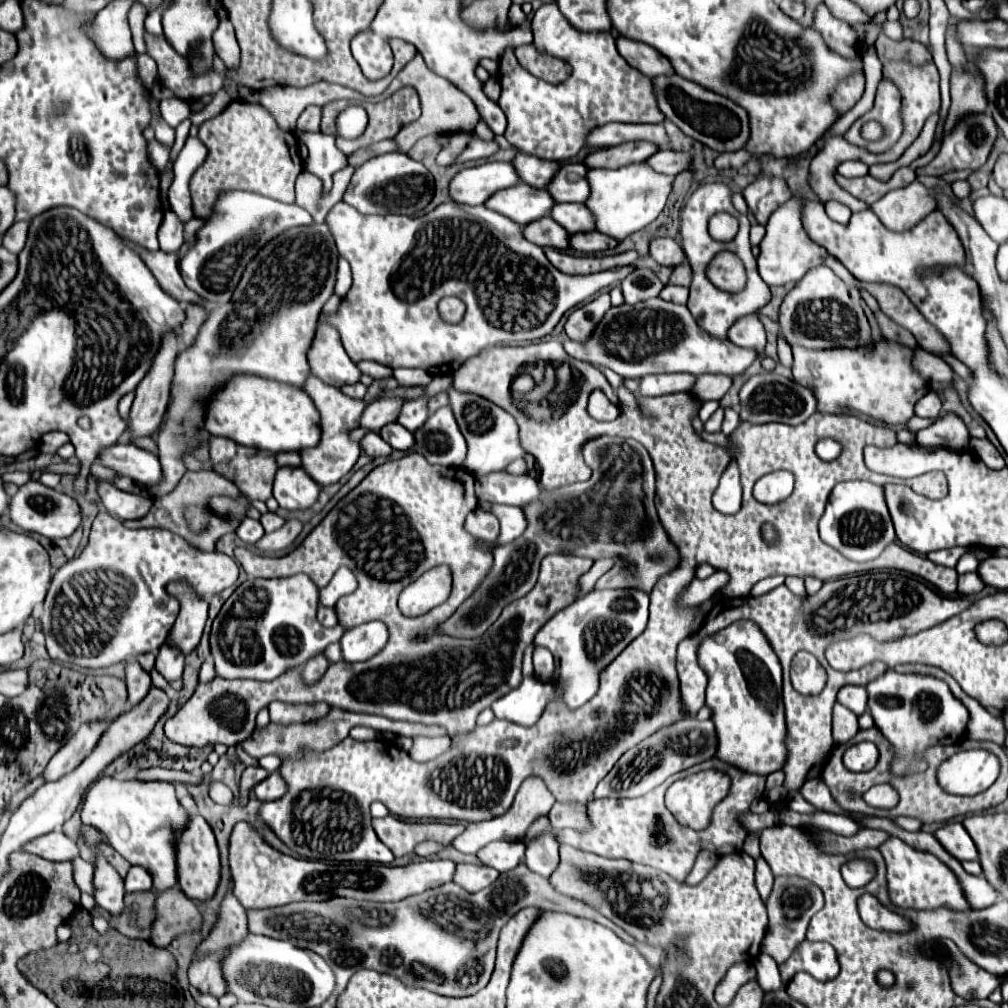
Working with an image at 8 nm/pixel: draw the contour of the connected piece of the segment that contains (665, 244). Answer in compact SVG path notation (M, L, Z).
M656 238L650 242L650 256L662 264L662 266L680 266L686 256L680 248L678 242L674 242L672 238Z

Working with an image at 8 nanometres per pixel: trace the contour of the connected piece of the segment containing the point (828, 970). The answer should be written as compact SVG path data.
M802 942L800 948L796 948L794 956L786 960L786 964L778 966L782 982L788 984L796 972L806 970L816 980L832 980L838 976L840 964L836 960L836 952L826 942Z

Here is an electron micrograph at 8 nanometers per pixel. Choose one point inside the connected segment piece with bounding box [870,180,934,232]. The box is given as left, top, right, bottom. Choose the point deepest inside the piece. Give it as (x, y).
(899, 209)

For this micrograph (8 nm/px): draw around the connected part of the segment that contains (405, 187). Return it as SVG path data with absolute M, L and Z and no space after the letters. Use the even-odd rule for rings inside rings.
M390 152L376 156L364 166L356 168L352 182L344 194L344 202L354 206L360 214L404 214L412 216L424 210L434 198L434 176L422 162L412 160L406 154Z

